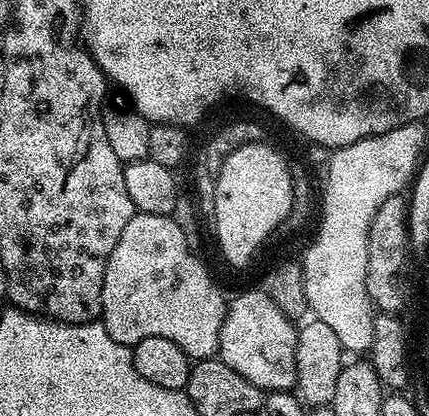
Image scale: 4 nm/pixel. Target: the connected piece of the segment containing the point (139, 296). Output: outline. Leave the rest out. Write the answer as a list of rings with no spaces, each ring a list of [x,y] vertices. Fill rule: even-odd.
[[[139,211],[132,221],[128,221],[128,225],[124,225],[124,233],[120,233],[120,241],[116,241],[116,249],[112,249],[104,269],[100,321],[108,329],[112,341],[117,343],[133,345],[144,341],[144,337],[168,337],[168,341],[176,341],[176,345],[180,345],[180,349],[184,349],[192,361],[212,359],[218,353],[220,329],[228,310],[228,299],[214,284],[201,257],[190,248],[189,237],[176,220],[174,215]]]

